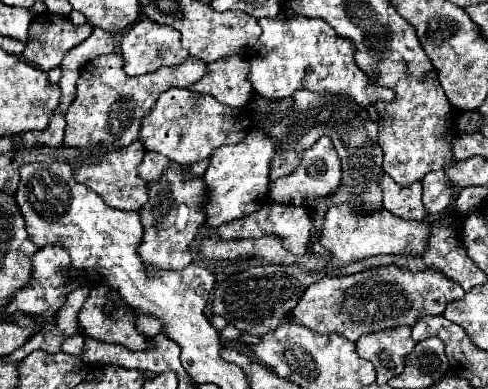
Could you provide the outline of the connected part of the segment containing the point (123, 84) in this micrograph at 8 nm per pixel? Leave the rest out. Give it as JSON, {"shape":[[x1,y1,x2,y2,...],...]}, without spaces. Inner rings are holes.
{"shape":[[110,52,94,58,82,68,80,78,76,82,76,100,66,112,66,148,82,148,82,152,90,152,94,144,106,144,106,148,126,148,138,138,142,118,150,114,150,108,154,108,154,102,162,92,166,92,172,86,188,88,190,84,198,82,204,74,206,62,198,58,188,58,180,66,160,68,158,72,134,78,122,72,122,54]]}

